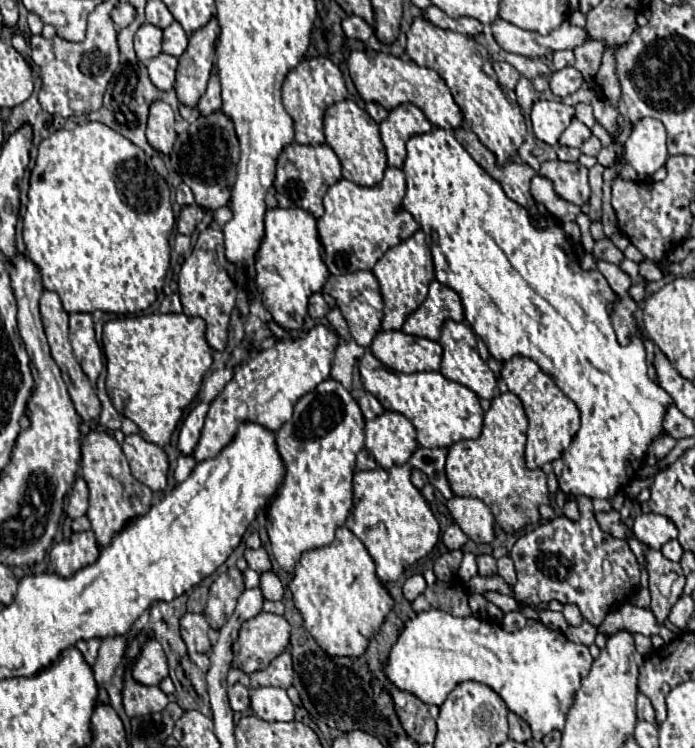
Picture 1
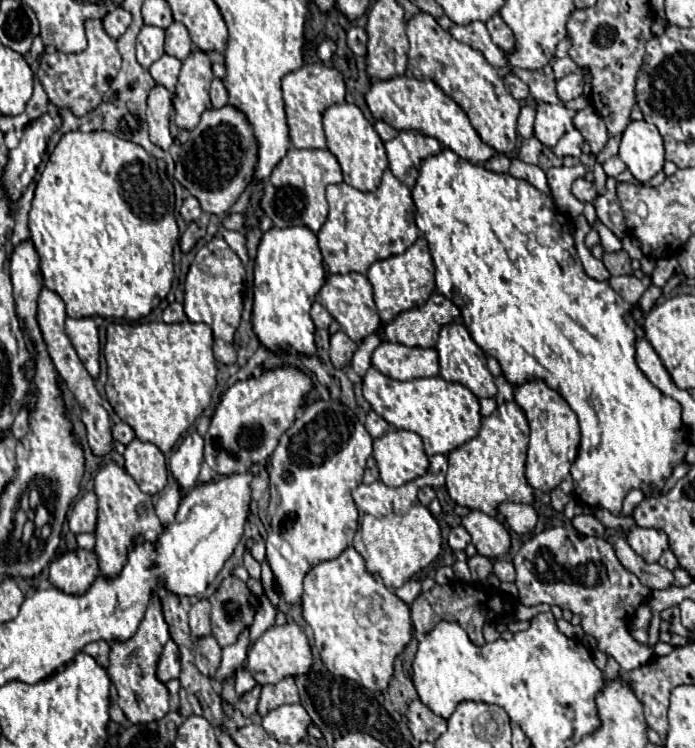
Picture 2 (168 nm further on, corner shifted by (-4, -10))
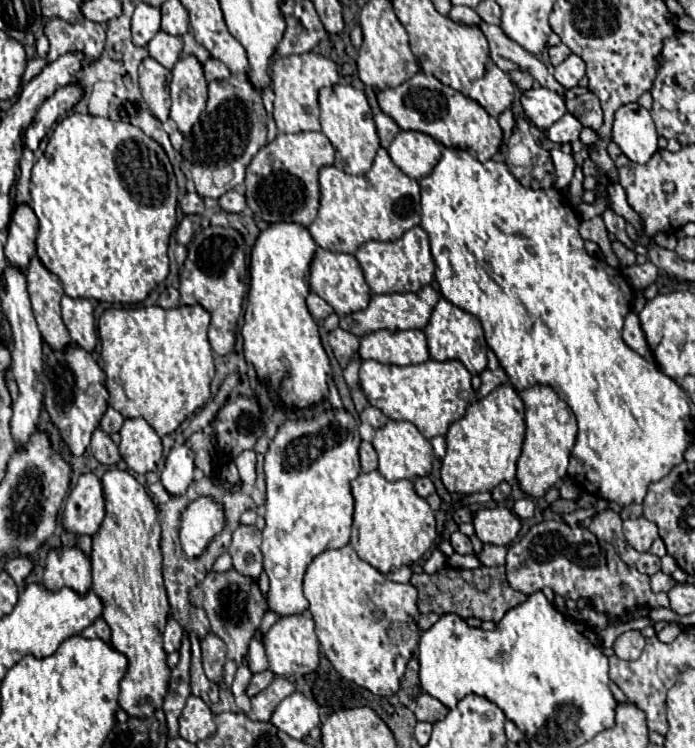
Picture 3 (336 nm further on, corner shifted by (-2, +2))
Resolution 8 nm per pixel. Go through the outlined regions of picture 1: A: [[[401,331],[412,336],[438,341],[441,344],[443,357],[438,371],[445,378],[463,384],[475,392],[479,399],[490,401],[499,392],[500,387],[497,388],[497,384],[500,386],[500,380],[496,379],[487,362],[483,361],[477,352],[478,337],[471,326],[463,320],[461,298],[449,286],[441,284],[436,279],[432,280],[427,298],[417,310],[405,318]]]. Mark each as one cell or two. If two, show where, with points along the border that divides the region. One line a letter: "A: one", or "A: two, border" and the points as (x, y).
A: two, border (463, 320), (447, 319), (441, 325), (438, 340)

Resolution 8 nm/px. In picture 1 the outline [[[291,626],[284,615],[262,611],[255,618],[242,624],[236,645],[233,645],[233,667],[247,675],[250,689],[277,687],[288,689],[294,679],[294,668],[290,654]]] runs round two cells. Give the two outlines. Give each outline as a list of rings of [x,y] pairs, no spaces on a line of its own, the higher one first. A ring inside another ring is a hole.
[[[262,611],[255,618],[242,624],[236,645],[233,645],[233,667],[241,669],[245,675],[250,676],[267,668],[271,661],[283,654],[290,647],[291,626],[284,615],[272,614]]]
[[[290,649],[286,650],[283,654],[274,658],[273,661],[258,672],[253,672],[248,676],[248,684],[250,689],[261,687],[277,687],[288,689],[292,686],[294,679],[294,668]]]

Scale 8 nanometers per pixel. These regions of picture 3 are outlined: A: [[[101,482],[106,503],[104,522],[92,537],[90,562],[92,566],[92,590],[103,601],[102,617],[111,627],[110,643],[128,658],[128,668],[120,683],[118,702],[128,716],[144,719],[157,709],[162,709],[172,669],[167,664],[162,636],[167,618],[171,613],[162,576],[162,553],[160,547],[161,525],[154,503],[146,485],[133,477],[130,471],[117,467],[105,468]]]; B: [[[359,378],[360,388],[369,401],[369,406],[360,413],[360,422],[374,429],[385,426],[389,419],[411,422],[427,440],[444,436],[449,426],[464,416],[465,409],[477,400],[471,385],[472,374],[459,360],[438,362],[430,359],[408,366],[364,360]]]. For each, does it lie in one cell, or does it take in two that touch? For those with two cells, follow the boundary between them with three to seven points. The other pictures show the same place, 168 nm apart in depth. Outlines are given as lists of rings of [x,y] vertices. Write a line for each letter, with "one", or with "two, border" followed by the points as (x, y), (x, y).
A: one
B: two, border (369, 405), (377, 407), (390, 418)

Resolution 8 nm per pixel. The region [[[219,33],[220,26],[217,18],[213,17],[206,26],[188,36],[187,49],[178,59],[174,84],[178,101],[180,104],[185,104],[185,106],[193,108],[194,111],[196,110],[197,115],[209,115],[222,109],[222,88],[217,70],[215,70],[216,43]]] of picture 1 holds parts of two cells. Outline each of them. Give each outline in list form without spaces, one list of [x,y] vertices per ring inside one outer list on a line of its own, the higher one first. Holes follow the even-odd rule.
[[[217,18],[188,36],[188,45],[178,59],[174,84],[180,104],[196,110],[199,99],[205,94],[208,80],[216,63],[216,43],[220,33]]]
[[[213,70],[208,80],[206,92],[196,106],[196,114],[209,115],[219,109],[222,109],[222,88],[217,70]]]

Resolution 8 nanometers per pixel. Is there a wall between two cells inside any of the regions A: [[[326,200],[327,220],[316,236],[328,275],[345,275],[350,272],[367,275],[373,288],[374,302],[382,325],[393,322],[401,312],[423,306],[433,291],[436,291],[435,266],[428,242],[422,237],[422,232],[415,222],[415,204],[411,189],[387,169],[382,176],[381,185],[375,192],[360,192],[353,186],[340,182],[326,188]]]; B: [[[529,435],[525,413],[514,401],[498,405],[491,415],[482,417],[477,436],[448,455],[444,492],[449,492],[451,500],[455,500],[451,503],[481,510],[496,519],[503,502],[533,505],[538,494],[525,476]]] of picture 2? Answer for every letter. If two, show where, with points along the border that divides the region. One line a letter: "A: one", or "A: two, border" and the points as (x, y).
A: two, border (421, 237), (401, 253), (375, 261), (368, 268), (366, 274)
B: one

